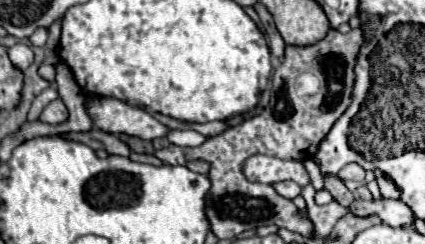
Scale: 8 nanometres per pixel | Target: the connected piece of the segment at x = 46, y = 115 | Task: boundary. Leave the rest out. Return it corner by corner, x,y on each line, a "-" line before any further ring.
60,98
52,100
40,114
40,120
46,122
46,124
60,124
66,118
68,118
68,112
66,112
66,106
64,106
64,102

